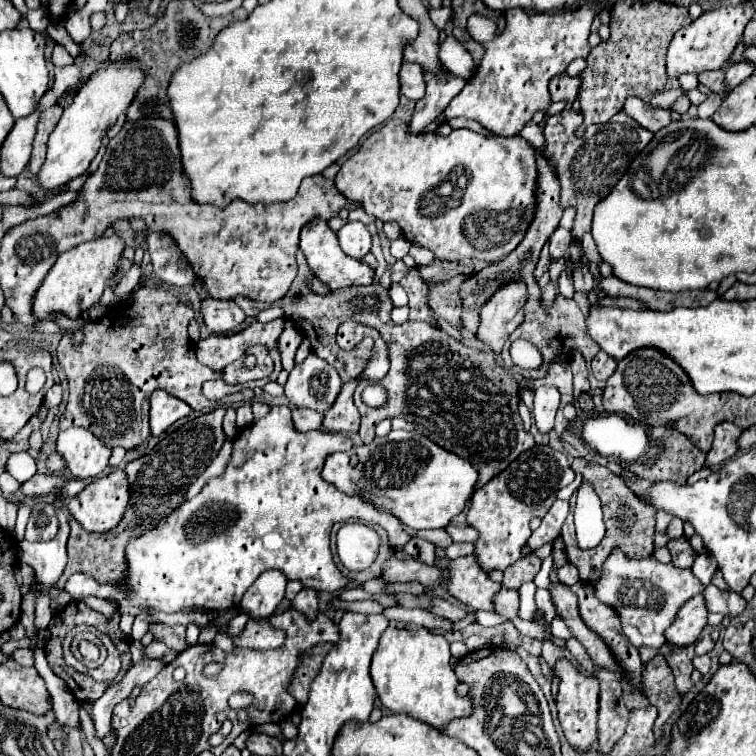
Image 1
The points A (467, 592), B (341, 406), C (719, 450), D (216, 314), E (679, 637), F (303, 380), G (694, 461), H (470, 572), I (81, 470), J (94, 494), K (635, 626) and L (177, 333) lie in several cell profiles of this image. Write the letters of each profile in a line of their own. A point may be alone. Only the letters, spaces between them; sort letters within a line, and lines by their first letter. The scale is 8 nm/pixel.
A H
B
C
D
E
F
G
I
J
K
L

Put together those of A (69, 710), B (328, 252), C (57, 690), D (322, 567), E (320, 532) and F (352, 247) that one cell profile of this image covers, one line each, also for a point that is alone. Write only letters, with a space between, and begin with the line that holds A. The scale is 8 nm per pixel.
A C
B
D E
F

